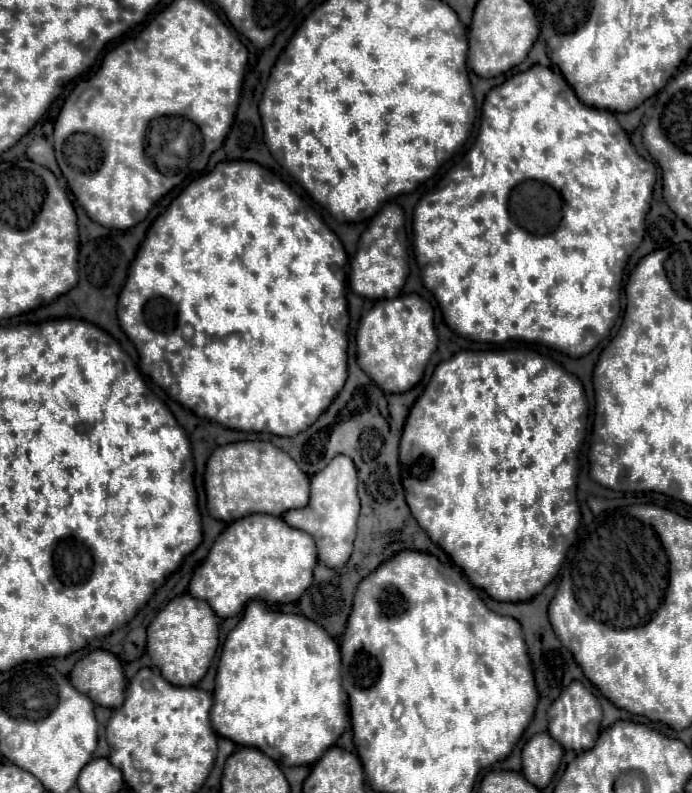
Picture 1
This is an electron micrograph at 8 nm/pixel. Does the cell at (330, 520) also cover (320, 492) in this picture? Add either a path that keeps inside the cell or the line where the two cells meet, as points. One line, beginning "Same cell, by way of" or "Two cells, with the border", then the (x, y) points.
Same cell, by way of (334, 504)

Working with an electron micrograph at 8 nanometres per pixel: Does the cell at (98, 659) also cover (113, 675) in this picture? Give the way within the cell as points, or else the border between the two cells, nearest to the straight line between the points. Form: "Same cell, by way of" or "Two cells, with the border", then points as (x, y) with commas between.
Same cell, by way of (113, 669)

